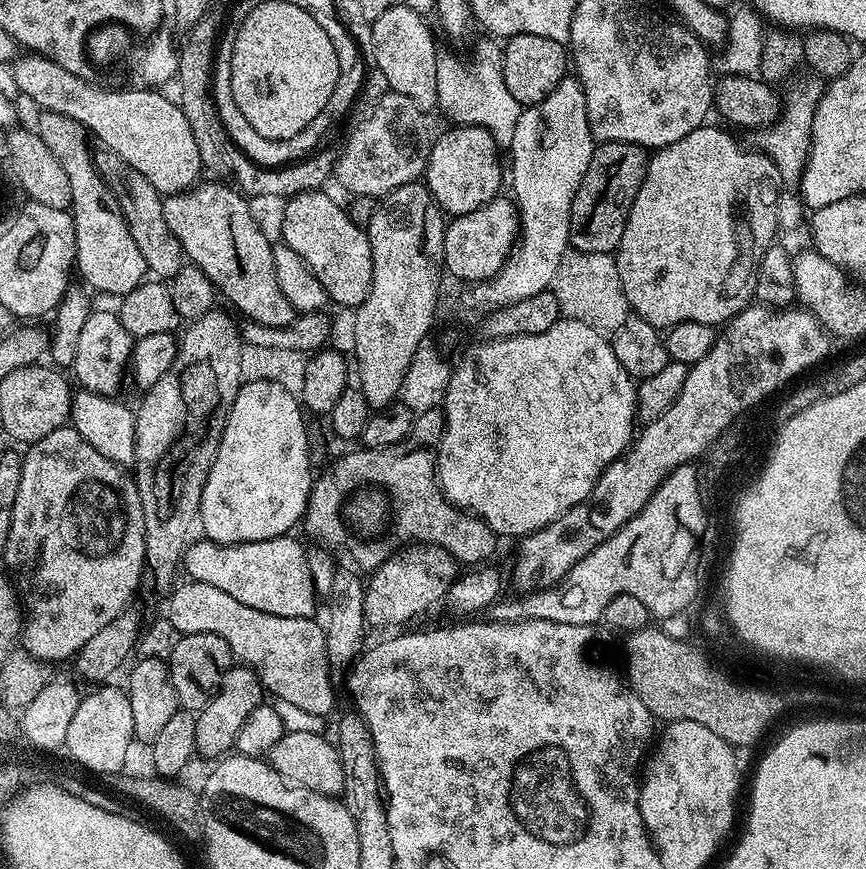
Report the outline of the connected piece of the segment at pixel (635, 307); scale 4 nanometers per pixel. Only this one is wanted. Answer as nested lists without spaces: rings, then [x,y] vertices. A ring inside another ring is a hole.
[[[702,126],[686,134],[686,138],[678,138],[678,142],[668,144],[665,148],[651,153],[646,178],[642,182],[642,190],[638,190],[638,198],[634,198],[634,206],[630,206],[630,214],[622,230],[620,246],[614,253],[618,266],[618,278],[622,282],[622,294],[626,294],[629,309],[658,330],[667,330],[682,322],[702,322],[713,326],[723,326],[729,320],[733,320],[743,308],[753,303],[756,271],[759,269],[759,263],[762,262],[762,256],[766,254],[767,248],[772,246],[777,239],[775,202],[781,194],[782,181],[776,169],[776,163],[773,162],[772,157],[755,147],[743,148],[730,133],[723,132],[720,128],[708,127]]]

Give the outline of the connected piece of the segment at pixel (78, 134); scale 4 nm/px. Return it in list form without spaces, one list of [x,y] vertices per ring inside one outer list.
[[[41,111],[39,115],[40,121],[34,124],[35,131],[39,133],[42,141],[50,148],[51,153],[62,164],[67,177],[70,178],[72,199],[70,211],[76,235],[75,271],[85,280],[83,283],[93,293],[94,291],[105,292],[108,296],[122,298],[130,294],[130,290],[144,283],[149,270],[134,238],[130,238],[126,218],[110,186],[96,168],[93,149],[88,149],[89,133],[78,122],[62,114]]]

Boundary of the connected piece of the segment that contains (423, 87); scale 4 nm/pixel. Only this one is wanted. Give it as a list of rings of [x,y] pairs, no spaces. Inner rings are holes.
[[[397,2],[390,10],[382,10],[382,15],[370,25],[370,32],[376,47],[374,66],[386,74],[389,89],[406,94],[406,98],[418,102],[420,108],[435,109],[438,104],[438,51],[427,22],[410,5]]]

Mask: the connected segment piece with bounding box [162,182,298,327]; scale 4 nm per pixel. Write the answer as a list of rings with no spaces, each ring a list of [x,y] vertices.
[[[205,182],[197,183],[191,188],[187,188],[185,192],[174,192],[163,197],[164,205],[162,206],[162,214],[165,215],[166,224],[170,228],[170,233],[174,234],[178,242],[181,243],[181,250],[183,250],[185,257],[195,267],[200,268],[205,274],[206,278],[210,278],[210,282],[215,286],[217,293],[221,297],[224,296],[241,312],[242,317],[247,318],[254,323],[262,323],[268,327],[285,327],[297,317],[297,313],[290,306],[290,302],[286,302],[286,298],[282,295],[282,290],[278,290],[278,278],[274,278],[274,258],[272,257],[273,241],[268,240],[263,234],[262,230],[254,220],[254,216],[250,212],[249,201],[235,187],[227,188],[224,184],[204,184]]]

